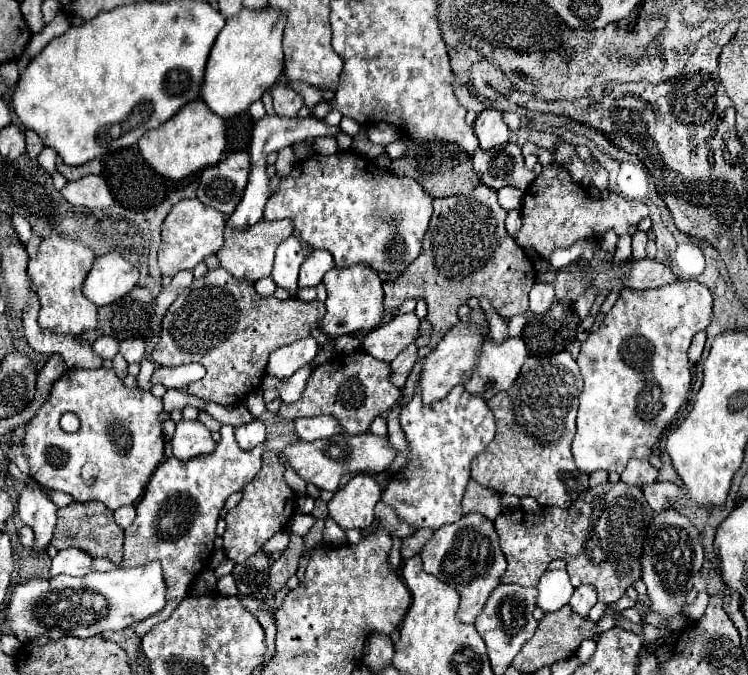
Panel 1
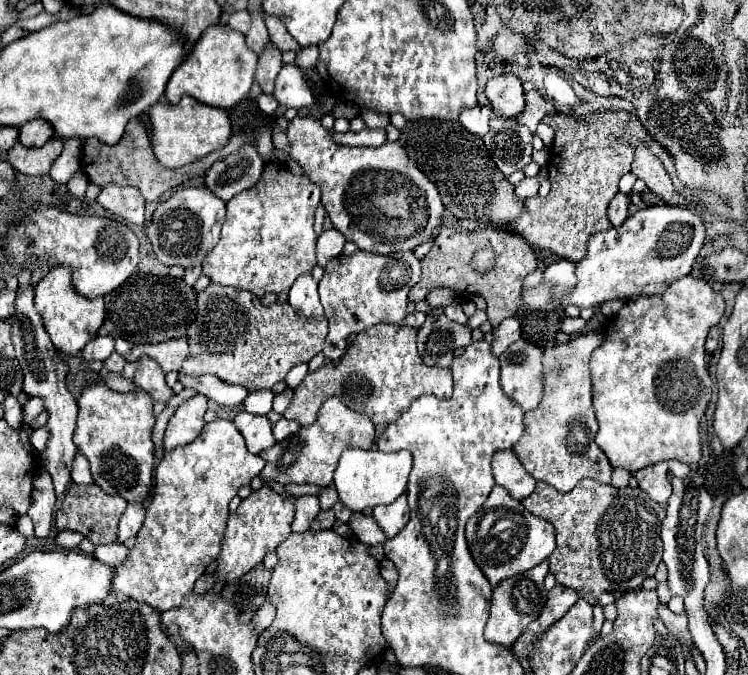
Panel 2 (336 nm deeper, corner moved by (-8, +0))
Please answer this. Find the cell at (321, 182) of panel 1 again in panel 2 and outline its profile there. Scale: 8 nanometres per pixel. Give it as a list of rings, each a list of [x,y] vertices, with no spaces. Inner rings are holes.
[[[295,116],[287,130],[287,140],[289,140],[289,156],[297,160],[303,168],[305,174],[309,176],[311,182],[321,186],[321,198],[323,206],[333,222],[333,226],[345,234],[347,240],[355,242],[361,250],[375,252],[375,254],[391,254],[391,252],[403,252],[403,250],[413,250],[415,246],[423,244],[429,240],[435,230],[443,222],[443,202],[437,192],[437,186],[407,158],[407,152],[399,142],[385,142],[379,148],[367,148],[367,146],[341,146],[333,140],[331,130],[321,126],[319,118],[313,116]],[[359,196],[369,196],[369,208],[363,210],[359,204]],[[393,218],[401,220],[399,230],[387,232],[389,222]]]

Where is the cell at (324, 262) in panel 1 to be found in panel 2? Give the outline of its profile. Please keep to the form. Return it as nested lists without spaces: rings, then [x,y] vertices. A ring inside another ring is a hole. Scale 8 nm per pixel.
[[[335,228],[323,230],[317,238],[317,264],[325,266],[331,258],[341,254],[343,246],[345,246],[343,234],[339,234]]]

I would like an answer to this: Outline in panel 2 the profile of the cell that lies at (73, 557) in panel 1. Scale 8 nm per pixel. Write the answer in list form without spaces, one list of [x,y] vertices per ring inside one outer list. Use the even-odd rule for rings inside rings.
[[[119,542],[105,544],[105,546],[97,546],[95,552],[93,552],[93,556],[99,562],[103,562],[103,564],[107,564],[111,568],[117,568],[127,558],[127,554],[129,554],[129,548],[125,544],[119,544]]]

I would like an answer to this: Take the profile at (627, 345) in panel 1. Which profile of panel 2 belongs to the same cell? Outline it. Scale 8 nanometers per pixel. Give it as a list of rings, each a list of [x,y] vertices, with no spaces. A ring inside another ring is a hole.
[[[693,276],[677,280],[663,294],[635,298],[617,312],[607,338],[591,354],[593,406],[599,420],[595,442],[603,446],[613,468],[635,472],[663,460],[679,460],[697,468],[701,460],[699,420],[705,414],[713,392],[713,380],[705,364],[705,338],[709,328],[719,324],[723,312],[725,302],[721,294]]]

